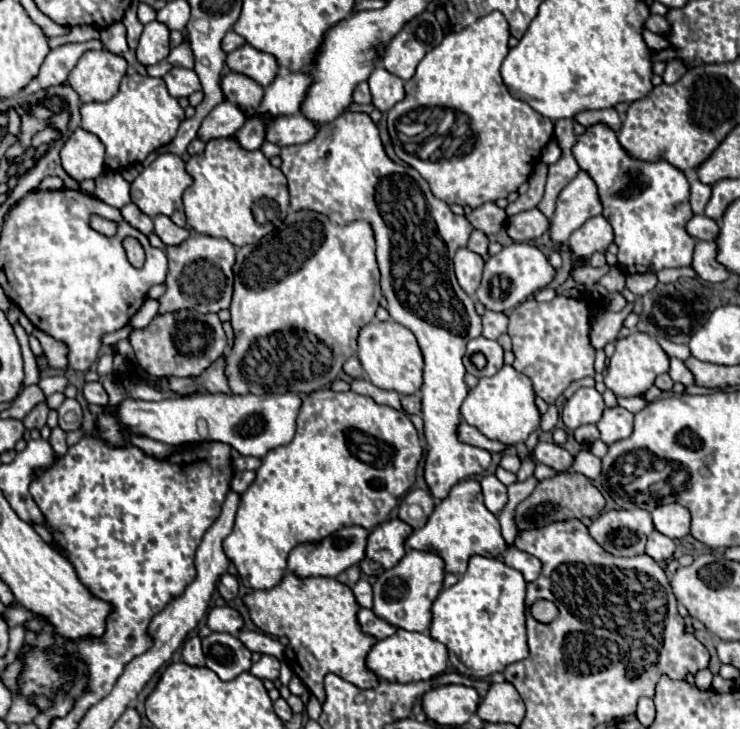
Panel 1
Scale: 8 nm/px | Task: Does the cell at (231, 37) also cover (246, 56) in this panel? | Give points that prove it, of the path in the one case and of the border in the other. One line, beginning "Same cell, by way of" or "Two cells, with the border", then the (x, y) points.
Two cells, with the border (227, 55), (230, 52), (236, 50), (236, 48), (239, 48), (240, 46), (243, 46), (247, 43)

